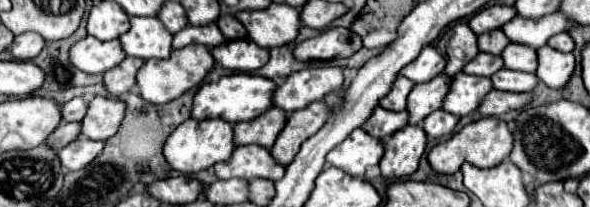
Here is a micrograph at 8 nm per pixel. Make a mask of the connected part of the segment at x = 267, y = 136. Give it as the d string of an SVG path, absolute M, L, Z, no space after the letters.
M272 106L268 112L250 122L238 122L234 126L234 144L236 146L258 144L264 148L272 148L284 124L286 124L286 112L282 108Z

